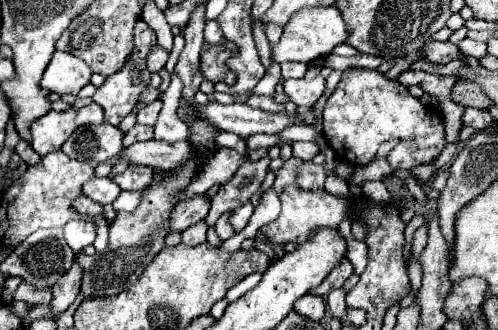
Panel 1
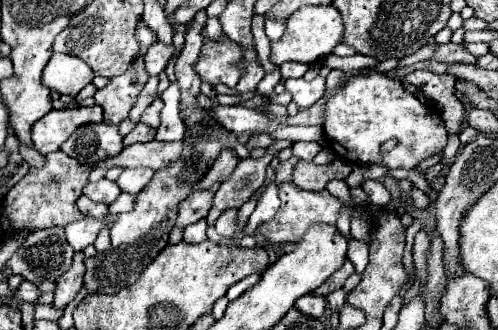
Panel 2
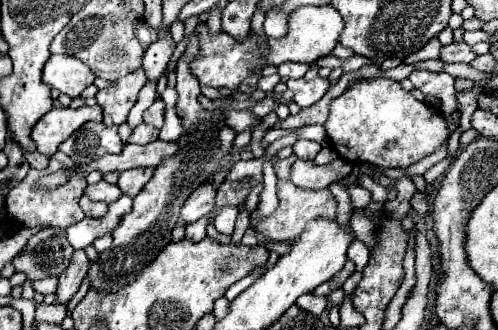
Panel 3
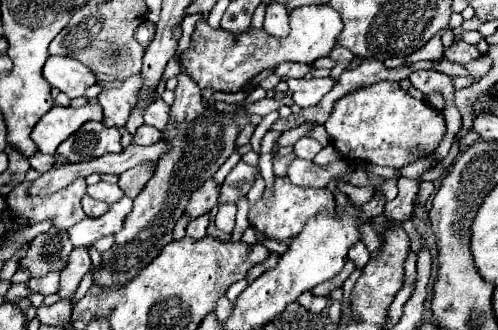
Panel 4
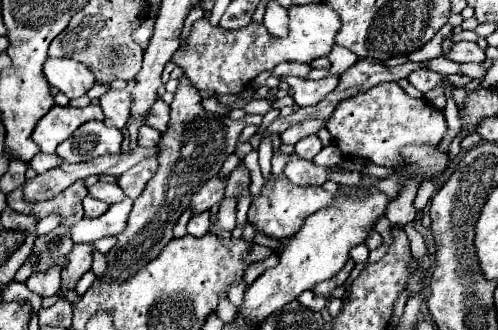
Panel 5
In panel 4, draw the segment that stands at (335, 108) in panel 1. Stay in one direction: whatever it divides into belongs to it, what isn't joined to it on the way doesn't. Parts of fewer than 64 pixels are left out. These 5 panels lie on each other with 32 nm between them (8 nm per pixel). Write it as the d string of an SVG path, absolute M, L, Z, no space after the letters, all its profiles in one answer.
M376 82L372 86L366 86L366 88L360 88L344 98L340 98L336 104L334 104L334 110L332 110L332 116L328 118L328 122L324 124L330 138L334 138L334 146L340 150L342 158L346 160L366 160L366 162L372 162L372 164L378 164L378 166L390 166L390 168L404 168L406 164L410 164L414 160L412 148L420 148L420 150L426 150L426 152L432 152L438 148L440 140L444 138L446 134L446 122L444 122L444 116L434 110L432 106L428 106L424 100L416 100L412 98L406 90L400 88L398 82Z

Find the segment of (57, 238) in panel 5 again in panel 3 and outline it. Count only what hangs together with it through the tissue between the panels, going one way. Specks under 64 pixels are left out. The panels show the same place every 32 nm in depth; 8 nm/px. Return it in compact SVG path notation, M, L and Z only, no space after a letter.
M46 228L32 236L12 262L16 272L24 272L30 280L40 280L52 274L60 276L68 268L72 252L74 248L68 244L64 230Z

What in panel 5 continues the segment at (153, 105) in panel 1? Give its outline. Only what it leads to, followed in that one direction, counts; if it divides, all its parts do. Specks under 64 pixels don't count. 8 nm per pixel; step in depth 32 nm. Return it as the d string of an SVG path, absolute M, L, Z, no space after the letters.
M162 98L156 100L156 108L152 108L152 116L148 118L148 126L156 128L158 132L164 132L170 120L170 106L164 104Z

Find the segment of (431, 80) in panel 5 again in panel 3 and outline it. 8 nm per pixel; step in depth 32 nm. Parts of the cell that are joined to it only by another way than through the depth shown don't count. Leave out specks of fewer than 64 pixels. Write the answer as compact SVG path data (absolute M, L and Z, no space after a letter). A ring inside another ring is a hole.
M414 70L410 74L410 82L414 88L418 88L424 96L434 94L440 100L440 110L444 118L460 118L460 111L454 90L454 78L444 72L426 72L426 70ZM455 112L456 115L452 115Z

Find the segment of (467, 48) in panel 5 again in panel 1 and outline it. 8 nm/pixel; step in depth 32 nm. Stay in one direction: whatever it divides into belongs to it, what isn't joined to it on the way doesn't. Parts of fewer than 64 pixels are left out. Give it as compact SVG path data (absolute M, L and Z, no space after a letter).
M430 42L430 44L424 44L422 48L426 52L426 60L430 62L436 62L436 64L448 64L452 60L468 60L468 56L464 56L460 52L460 48L452 42Z

